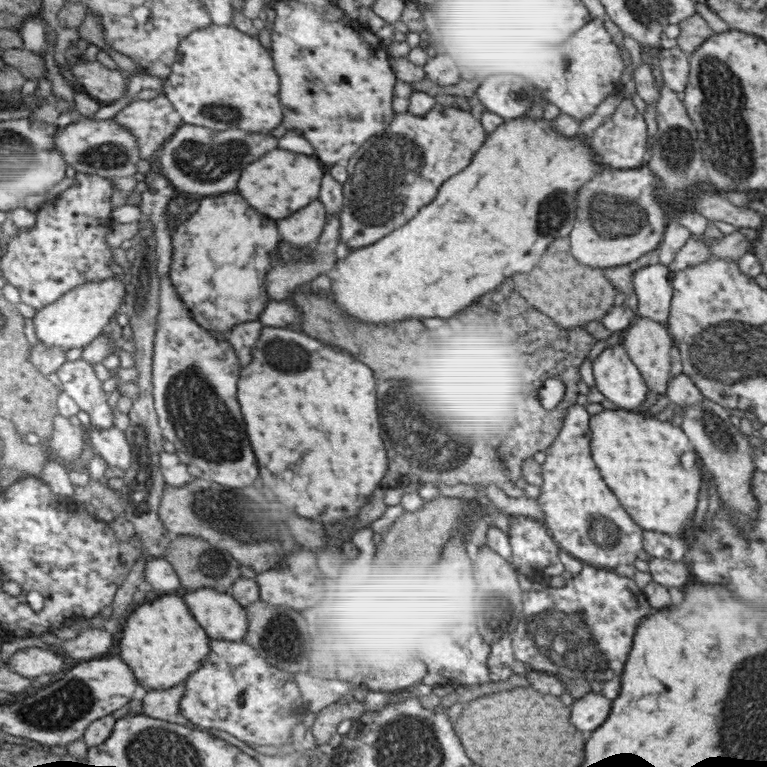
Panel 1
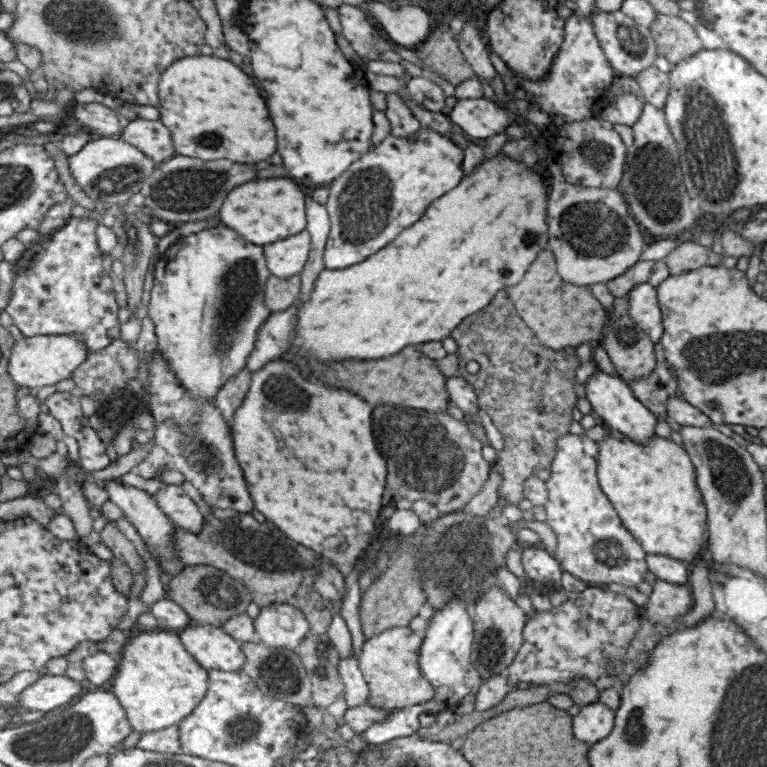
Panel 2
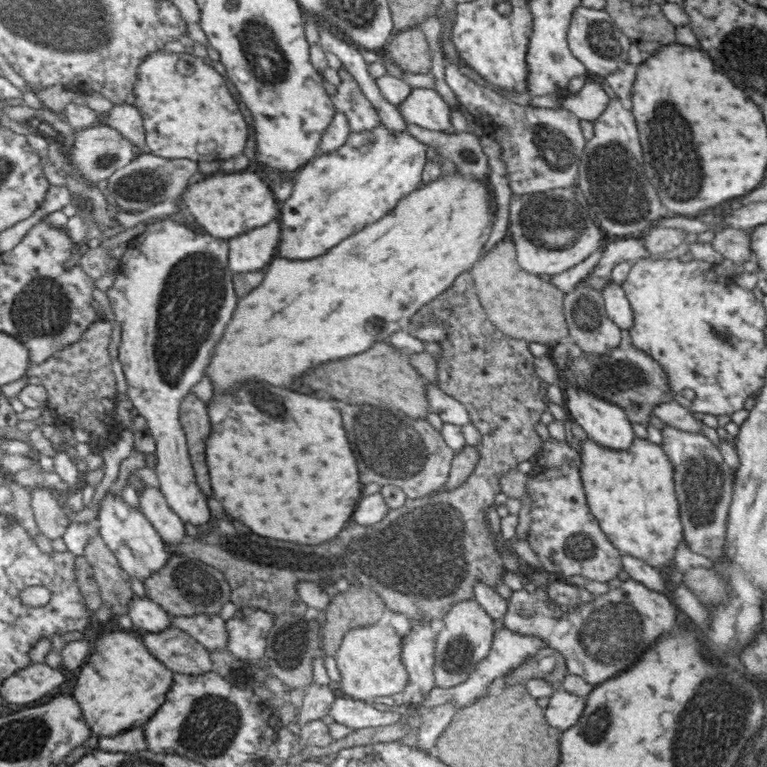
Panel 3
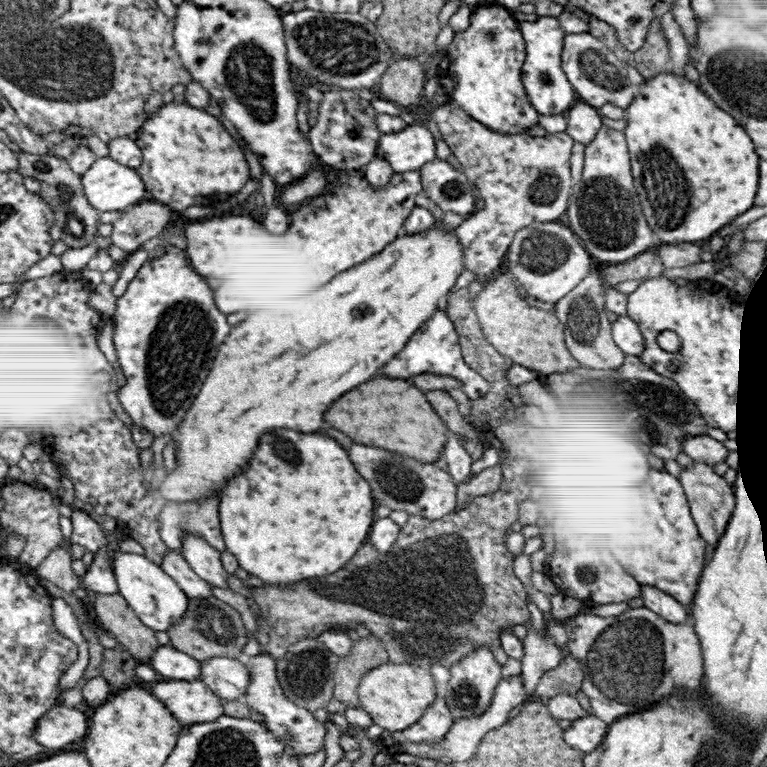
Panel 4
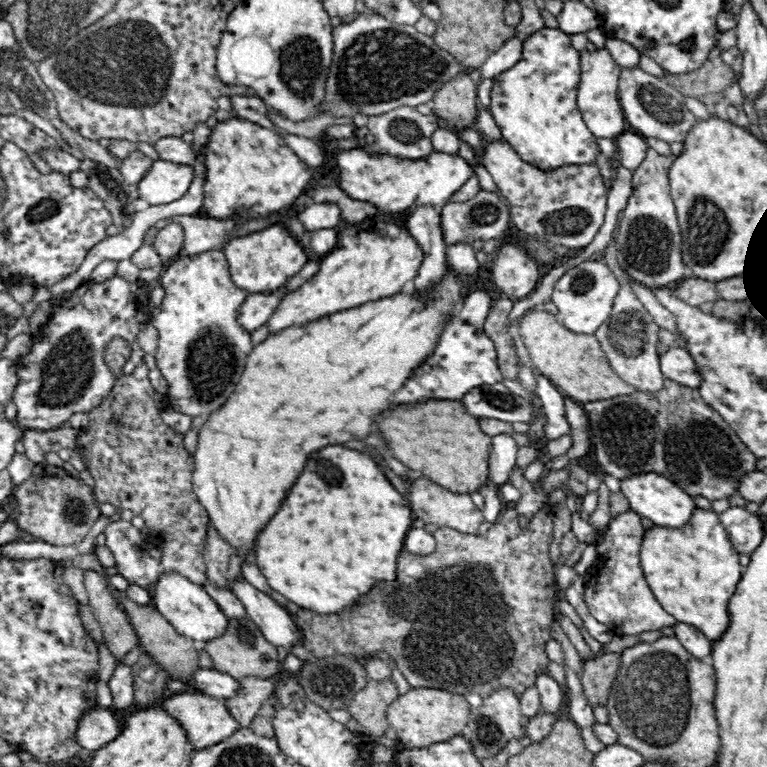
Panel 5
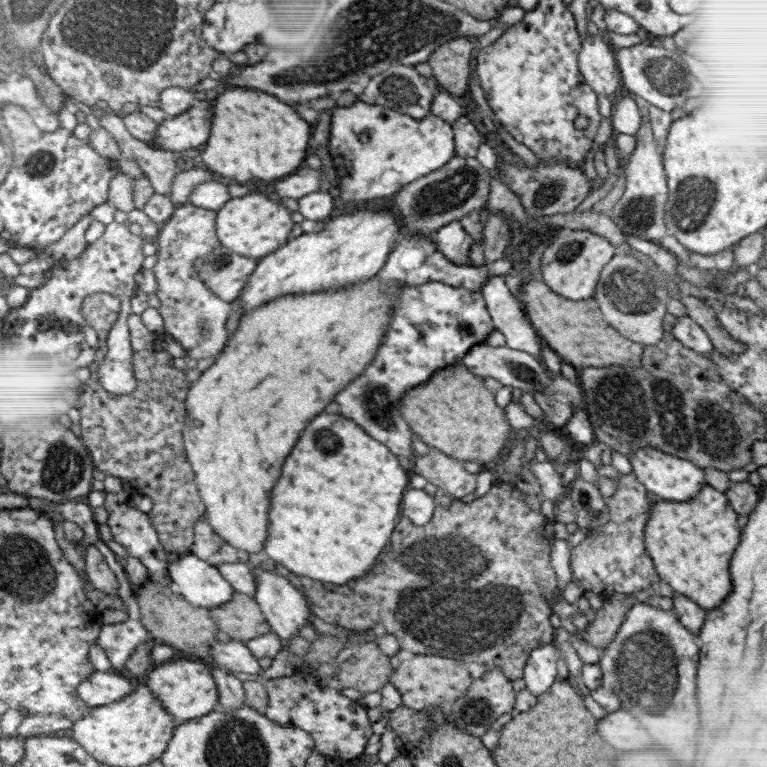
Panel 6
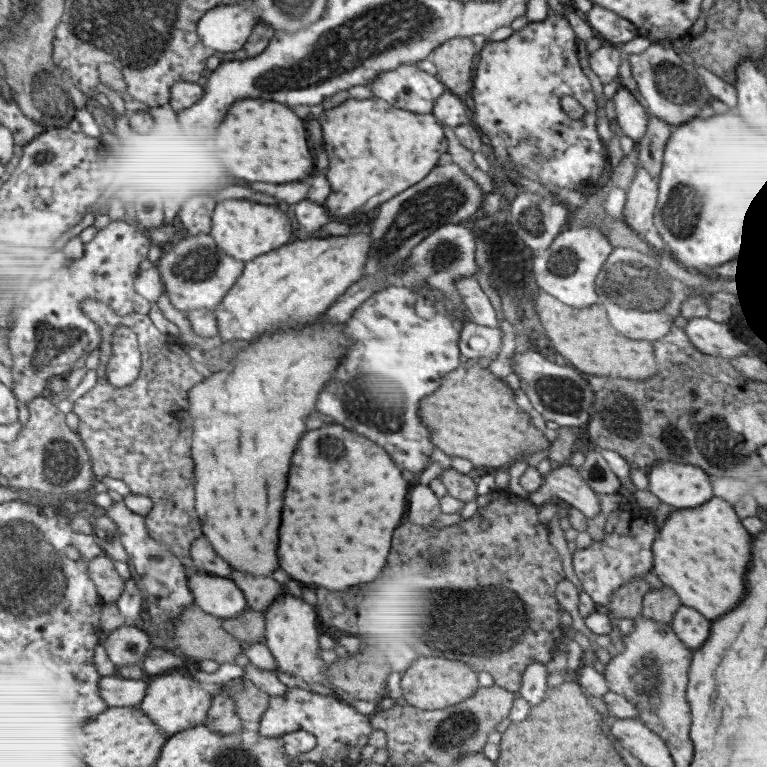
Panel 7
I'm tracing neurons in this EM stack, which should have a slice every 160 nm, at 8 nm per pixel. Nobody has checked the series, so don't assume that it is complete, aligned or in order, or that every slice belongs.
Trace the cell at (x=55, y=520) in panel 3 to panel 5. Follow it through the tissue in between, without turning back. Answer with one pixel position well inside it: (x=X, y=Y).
(x=117, y=632)

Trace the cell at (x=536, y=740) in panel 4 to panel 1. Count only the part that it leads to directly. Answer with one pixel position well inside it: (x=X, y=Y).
(x=524, y=737)

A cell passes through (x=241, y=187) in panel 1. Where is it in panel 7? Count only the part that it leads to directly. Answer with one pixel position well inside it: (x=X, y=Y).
(x=245, y=230)

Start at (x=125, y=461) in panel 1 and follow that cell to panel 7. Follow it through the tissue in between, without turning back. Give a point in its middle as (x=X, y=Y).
(x=216, y=596)

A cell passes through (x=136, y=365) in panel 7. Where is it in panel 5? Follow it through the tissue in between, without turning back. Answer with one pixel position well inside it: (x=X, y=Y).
(x=64, y=374)

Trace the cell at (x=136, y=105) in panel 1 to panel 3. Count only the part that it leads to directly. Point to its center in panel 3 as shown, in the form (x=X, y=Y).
(x=124, y=118)

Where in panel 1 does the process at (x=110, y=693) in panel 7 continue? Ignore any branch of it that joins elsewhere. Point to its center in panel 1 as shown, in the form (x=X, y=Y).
(x=29, y=663)

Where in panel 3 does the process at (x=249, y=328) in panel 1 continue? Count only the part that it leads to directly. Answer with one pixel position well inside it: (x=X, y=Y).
(x=193, y=419)

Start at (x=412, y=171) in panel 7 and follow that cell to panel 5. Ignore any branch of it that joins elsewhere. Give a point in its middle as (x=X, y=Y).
(x=392, y=184)

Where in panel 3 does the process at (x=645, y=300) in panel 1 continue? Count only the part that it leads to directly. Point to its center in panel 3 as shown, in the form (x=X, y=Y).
(x=617, y=308)

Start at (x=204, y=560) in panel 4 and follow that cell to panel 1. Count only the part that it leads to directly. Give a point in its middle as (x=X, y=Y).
(x=221, y=254)

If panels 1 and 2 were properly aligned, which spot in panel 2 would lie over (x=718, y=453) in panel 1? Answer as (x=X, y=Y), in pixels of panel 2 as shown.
(x=712, y=464)

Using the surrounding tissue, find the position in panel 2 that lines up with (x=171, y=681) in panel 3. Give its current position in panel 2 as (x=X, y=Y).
(x=202, y=688)

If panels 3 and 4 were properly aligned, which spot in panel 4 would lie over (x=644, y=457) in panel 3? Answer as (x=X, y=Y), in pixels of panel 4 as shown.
(x=650, y=478)

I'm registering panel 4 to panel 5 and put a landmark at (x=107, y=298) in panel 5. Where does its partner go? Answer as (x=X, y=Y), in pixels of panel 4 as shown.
(x=66, y=295)

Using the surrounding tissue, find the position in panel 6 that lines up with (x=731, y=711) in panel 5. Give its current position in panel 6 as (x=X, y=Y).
(x=724, y=673)

